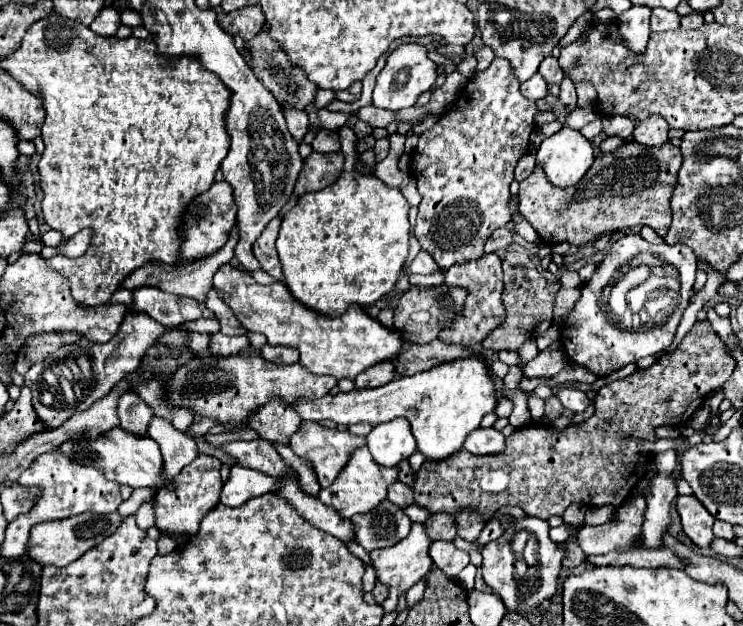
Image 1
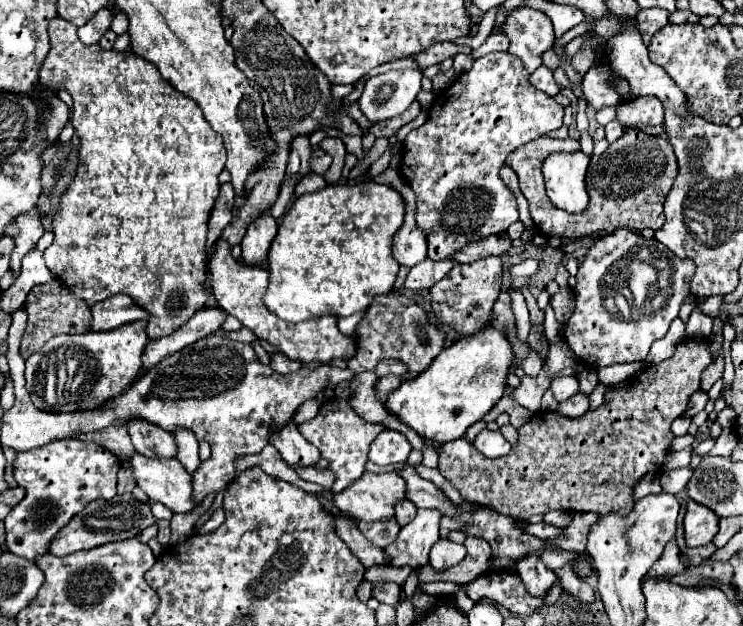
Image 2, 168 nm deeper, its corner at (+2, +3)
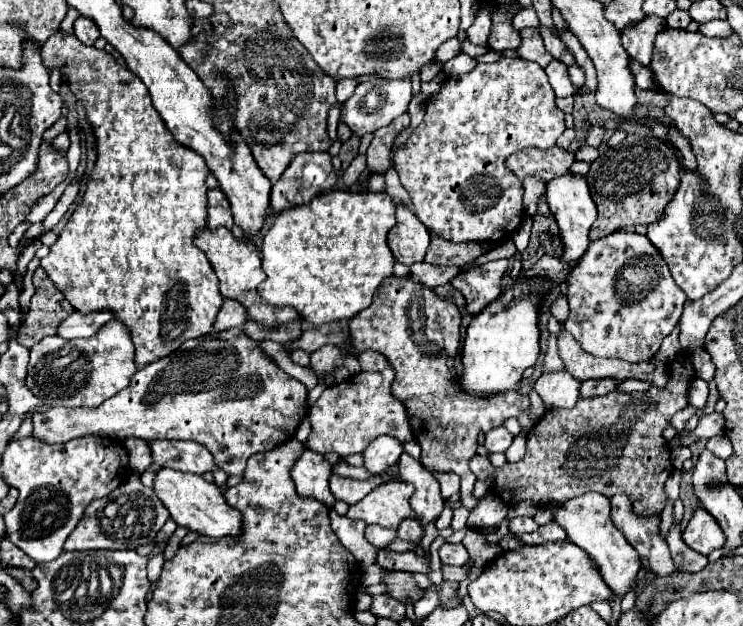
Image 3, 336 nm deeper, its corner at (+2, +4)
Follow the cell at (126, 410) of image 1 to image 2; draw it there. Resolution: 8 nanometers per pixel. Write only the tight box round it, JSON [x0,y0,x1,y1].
[127,418,177,458]

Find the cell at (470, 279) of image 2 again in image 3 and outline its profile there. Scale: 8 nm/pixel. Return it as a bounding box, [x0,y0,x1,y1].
[451,261,509,315]

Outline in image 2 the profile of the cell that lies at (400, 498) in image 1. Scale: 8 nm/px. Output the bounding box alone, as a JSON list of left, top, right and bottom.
[395,498,417,526]

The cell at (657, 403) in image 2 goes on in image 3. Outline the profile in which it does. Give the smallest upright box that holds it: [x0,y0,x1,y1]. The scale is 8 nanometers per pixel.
[469,353,695,515]

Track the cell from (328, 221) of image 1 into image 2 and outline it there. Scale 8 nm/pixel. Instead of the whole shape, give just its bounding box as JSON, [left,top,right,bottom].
[263,180,403,322]

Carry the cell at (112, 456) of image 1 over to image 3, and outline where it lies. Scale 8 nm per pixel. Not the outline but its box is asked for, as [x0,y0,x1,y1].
[153,469,243,537]

